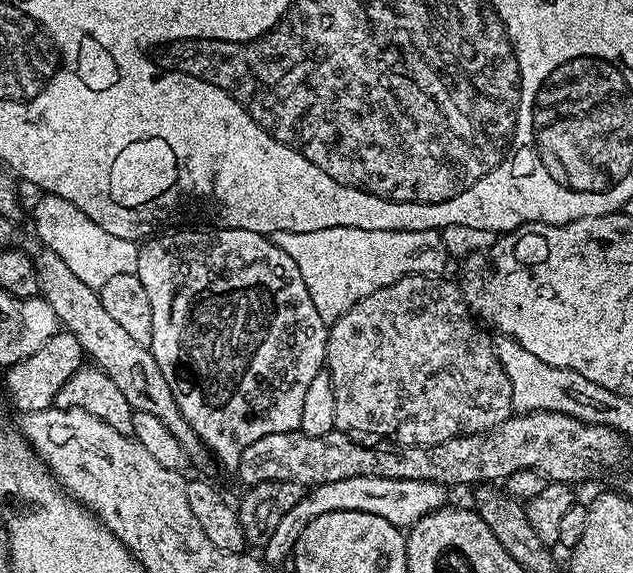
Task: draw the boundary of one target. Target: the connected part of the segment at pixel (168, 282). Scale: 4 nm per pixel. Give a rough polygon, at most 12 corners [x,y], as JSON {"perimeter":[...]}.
{"perimeter":[[272,237],[140,243],[150,352],[220,464],[300,430],[329,326]]}

